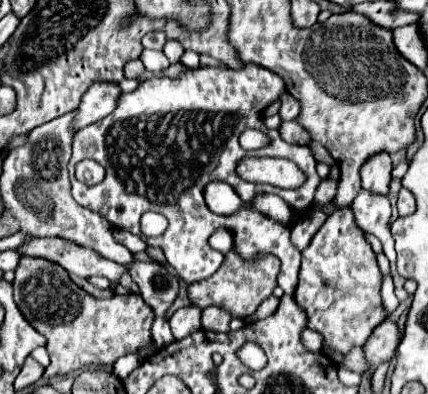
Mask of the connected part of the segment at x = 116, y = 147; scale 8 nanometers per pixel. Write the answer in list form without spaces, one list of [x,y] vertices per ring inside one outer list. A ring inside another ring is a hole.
[[[246,65],[242,69],[194,67],[184,69],[176,79],[146,79],[146,83],[142,83],[142,87],[138,87],[134,93],[120,95],[114,113],[102,121],[96,121],[94,125],[84,127],[82,139],[74,137],[74,153],[68,167],[76,167],[76,163],[82,159],[94,159],[106,167],[106,179],[94,186],[80,183],[70,169],[74,199],[94,213],[100,213],[114,228],[130,231],[142,237],[148,245],[162,247],[166,261],[186,283],[206,279],[218,271],[218,265],[222,265],[222,253],[208,245],[208,237],[218,227],[226,227],[234,233],[234,249],[238,249],[244,259],[252,259],[256,253],[272,253],[282,261],[277,277],[278,286],[284,289],[284,293],[292,295],[298,283],[300,251],[290,243],[290,227],[250,207],[258,193],[274,193],[282,197],[292,211],[304,213],[312,207],[314,191],[322,181],[316,173],[316,159],[310,147],[286,143],[278,131],[270,131],[262,121],[262,111],[274,103],[282,91],[282,77],[272,71],[264,71],[258,65]],[[246,127],[266,131],[272,143],[256,153],[244,151],[238,137]],[[252,155],[294,161],[306,175],[306,183],[296,189],[280,189],[274,185],[256,185],[240,179],[236,167],[244,157]],[[162,169],[176,171],[176,181],[162,181]],[[214,179],[226,181],[240,195],[242,207],[236,213],[216,215],[206,207],[202,193],[204,187]],[[146,211],[166,215],[168,229],[164,235],[144,237],[140,231],[140,217]]]

